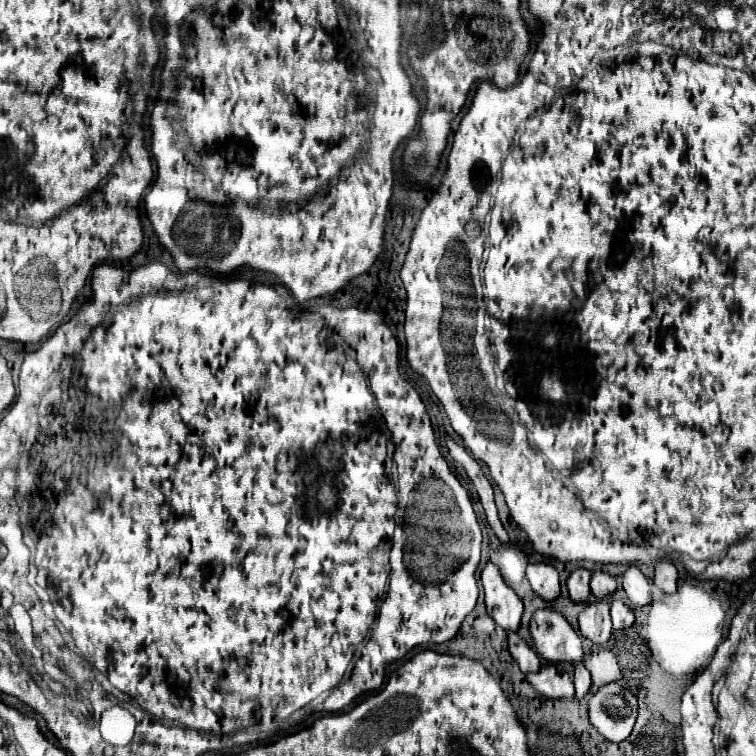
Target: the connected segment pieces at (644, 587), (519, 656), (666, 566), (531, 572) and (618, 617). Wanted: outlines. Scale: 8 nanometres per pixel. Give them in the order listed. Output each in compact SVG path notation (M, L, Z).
M628 565L622 577L622 587L630 599L630 605L634 607L644 607L650 603L650 581L642 575L642 571L636 565Z
M508 633L508 649L510 649L510 655L516 659L516 663L520 665L522 673L540 669L540 659L536 651L518 633Z
M660 561L656 563L654 567L654 585L664 591L664 593L674 593L676 589L676 579L678 579L678 573L676 573L676 567L670 563L670 561Z
M530 563L526 569L526 577L532 585L532 591L544 601L554 601L560 595L560 579L552 563Z
M618 599L612 601L612 605L610 605L610 615L612 615L612 625L614 625L614 629L628 629L628 627L632 627L632 623L634 623L634 613L632 613L632 609L630 609L626 603L618 601Z

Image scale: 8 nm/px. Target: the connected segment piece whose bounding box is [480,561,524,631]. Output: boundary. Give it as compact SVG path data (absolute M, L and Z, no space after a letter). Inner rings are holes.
M486 563L482 569L482 587L484 587L484 603L488 615L504 629L504 631L518 631L520 617L522 617L522 601L520 597L504 583L498 565Z

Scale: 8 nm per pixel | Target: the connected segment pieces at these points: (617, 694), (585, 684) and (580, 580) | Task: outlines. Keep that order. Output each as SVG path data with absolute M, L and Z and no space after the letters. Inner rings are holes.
M608 683L598 689L596 695L588 701L588 717L596 731L612 741L624 741L636 723L638 701L634 693L618 683Z
M584 661L574 663L574 687L576 687L576 697L582 699L590 691L590 671L584 667Z
M574 569L570 573L570 577L566 579L566 589L570 593L572 601L584 601L590 595L590 571L586 569Z

